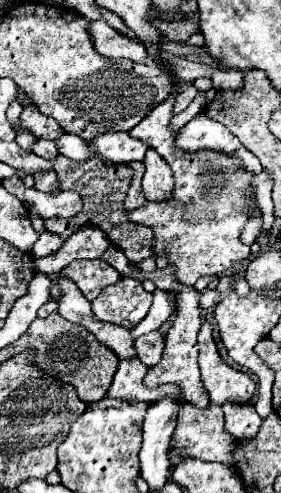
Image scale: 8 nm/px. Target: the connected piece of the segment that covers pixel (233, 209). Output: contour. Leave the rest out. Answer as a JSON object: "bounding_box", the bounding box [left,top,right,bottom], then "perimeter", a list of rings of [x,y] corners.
{"bounding_box":[128,82,260,286],"perimeter":[[[174,82],[174,90],[170,92],[170,98],[166,98],[166,102],[160,102],[138,126],[130,130],[132,136],[152,146],[170,164],[174,172],[174,194],[172,198],[166,198],[166,202],[148,202],[138,210],[128,212],[128,218],[132,222],[154,228],[154,252],[156,254],[170,252],[170,262],[176,268],[178,282],[186,286],[194,286],[194,282],[200,276],[208,276],[208,274],[220,276],[226,270],[230,270],[236,262],[248,258],[250,246],[242,242],[240,234],[250,218],[248,214],[260,212],[260,208],[254,198],[254,186],[252,186],[254,174],[250,174],[248,170],[242,170],[242,166],[238,166],[238,158],[230,158],[230,154],[214,154],[214,150],[200,150],[198,154],[182,154],[182,150],[174,146],[174,138],[178,136],[178,130],[170,130],[170,118],[174,118],[174,102],[176,102],[176,96],[182,92],[182,88],[184,88],[182,84]]]}

